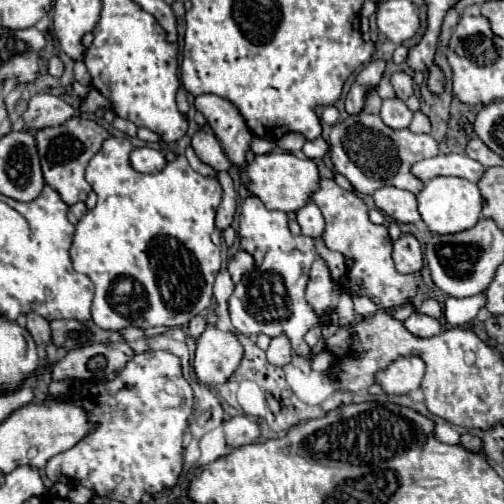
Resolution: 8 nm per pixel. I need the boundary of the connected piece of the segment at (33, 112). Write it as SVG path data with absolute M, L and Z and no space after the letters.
M45 92L45 94L37 94L29 100L29 108L25 110L23 120L25 120L25 128L35 132L35 130L41 130L47 126L59 126L75 114L77 114L77 110L73 106L69 106L61 98Z

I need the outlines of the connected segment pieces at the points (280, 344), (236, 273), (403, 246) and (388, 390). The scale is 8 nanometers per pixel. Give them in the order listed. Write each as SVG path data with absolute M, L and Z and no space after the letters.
M277 336L267 348L267 360L273 366L285 366L291 362L291 342L287 336Z
M241 252L241 254L231 256L227 270L229 270L229 274L231 274L233 284L237 284L237 282L243 278L243 274L247 274L253 266L255 266L253 256L251 256L251 254L247 254L247 252Z
M403 234L397 242L393 242L393 260L401 274L417 274L425 266L421 246L411 234Z
M401 356L375 374L375 384L381 386L385 394L401 396L417 390L423 374L425 362L419 356Z

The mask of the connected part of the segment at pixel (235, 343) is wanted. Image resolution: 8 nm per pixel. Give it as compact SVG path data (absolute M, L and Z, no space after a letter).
M215 326L207 330L197 340L193 370L201 384L219 386L229 380L243 358L243 344L233 332L223 332Z

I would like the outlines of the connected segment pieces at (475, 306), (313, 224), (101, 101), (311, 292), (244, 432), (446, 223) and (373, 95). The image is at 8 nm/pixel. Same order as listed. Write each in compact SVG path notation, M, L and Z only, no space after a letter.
M481 292L477 296L469 296L469 298L447 298L445 318L447 320L471 322L477 316L477 312L485 306L485 302L487 302L485 292Z
M309 202L307 206L303 206L303 210L297 212L297 222L299 222L303 234L309 238L319 238L325 230L323 214L313 202Z
M92 87L85 98L85 104L81 106L81 112L95 112L101 106L111 108L111 102L107 102L107 98L103 98L103 94L99 94L99 90Z
M317 256L317 260L311 266L311 280L307 284L307 302L311 302L317 314L323 314L333 304L333 286L335 282L331 278L329 266L321 256Z
M241 414L241 416L233 416L231 420L223 422L223 432L225 432L227 444L233 448L239 448L259 438L259 424L253 418Z
M437 176L433 180L427 180L425 188L417 194L417 200L419 200L419 214L421 214L423 222L435 234L455 234L461 230L469 230L481 218L483 196L481 196L477 184L473 184L465 178Z
M371 90L367 100L365 100L365 108L363 110L369 112L369 114L379 114L379 106L381 106L381 98L379 98L377 90Z

